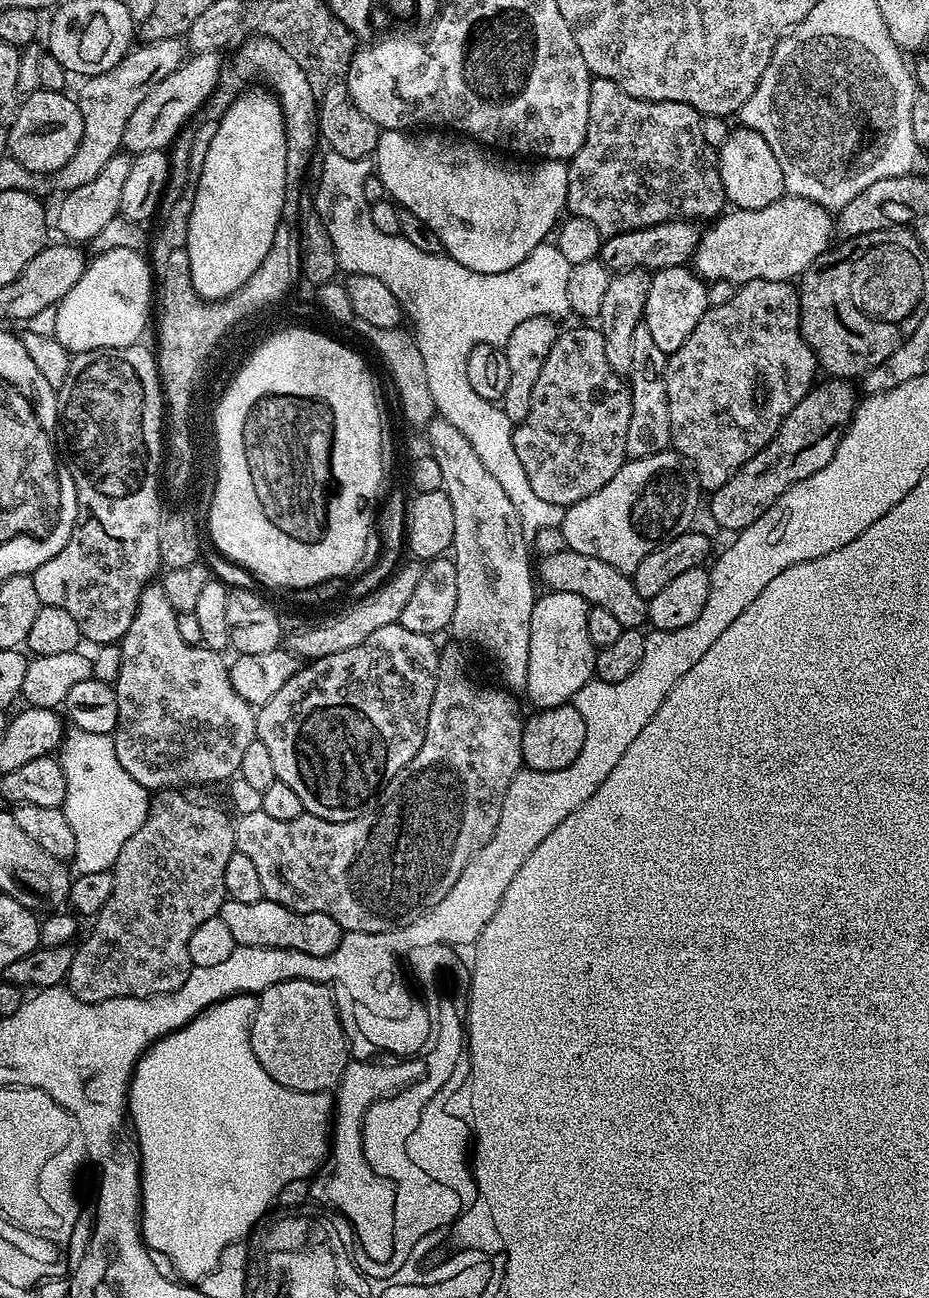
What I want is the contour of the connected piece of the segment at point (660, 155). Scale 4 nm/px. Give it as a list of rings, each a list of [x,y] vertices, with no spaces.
[[[595,77],[590,86],[586,142],[582,142],[578,154],[567,161],[567,211],[592,222],[604,238],[667,220],[708,222],[719,217],[726,208],[720,161],[717,149],[704,133],[703,122],[701,112],[686,102],[639,100],[626,94],[614,82]]]

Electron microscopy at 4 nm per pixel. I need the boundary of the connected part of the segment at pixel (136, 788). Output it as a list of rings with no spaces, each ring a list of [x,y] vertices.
[[[69,727],[63,733],[62,743],[58,749],[58,759],[62,766],[62,774],[66,774],[66,798],[64,813],[66,822],[70,822],[70,830],[74,830],[74,868],[79,874],[98,874],[111,869],[118,858],[122,846],[126,846],[126,838],[142,826],[148,817],[150,803],[149,789],[143,788],[126,770],[122,770],[122,762],[116,757],[116,741],[106,734],[90,734],[81,728]]]

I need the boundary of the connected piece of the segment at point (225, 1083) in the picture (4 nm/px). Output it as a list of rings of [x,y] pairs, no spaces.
[[[241,994],[239,996],[228,996],[224,1000],[220,1000],[216,1004],[210,1005],[205,1012],[200,1012],[194,1019],[192,1019],[192,1021],[190,1021],[190,1023],[182,1025],[177,1032],[171,1032],[169,1036],[161,1036],[160,1039],[157,1040],[156,1043],[140,1057],[140,1061],[136,1063],[136,1067],[130,1081],[130,1091],[128,1094],[128,1103],[126,1108],[130,1113],[131,1127],[132,1124],[136,1127],[136,1136],[134,1132],[134,1140],[138,1145],[138,1159],[140,1161],[140,1198],[142,1201],[140,1230],[144,1237],[144,1243],[148,1245],[149,1249],[151,1249],[157,1257],[165,1256],[165,1258],[172,1263],[173,1270],[177,1272],[175,1275],[184,1282],[201,1282],[204,1280],[206,1276],[210,1274],[211,1271],[214,1271],[214,1269],[219,1265],[219,1259],[222,1258],[222,1250],[225,1250],[226,1246],[230,1246],[231,1243],[243,1241],[245,1237],[247,1237],[247,1232],[250,1231],[251,1228],[267,1214],[268,1207],[270,1207],[272,1203],[275,1205],[277,1201],[279,1201],[282,1186],[287,1186],[289,1182],[294,1182],[295,1180],[308,1180],[309,1177],[311,1177],[313,1173],[321,1167],[329,1153],[330,1125],[333,1123],[333,1093],[331,1091],[299,1092],[298,1090],[290,1090],[286,1086],[282,1086],[278,1082],[274,1082],[274,1078],[270,1078],[270,1074],[266,1074],[266,1070],[262,1070],[262,1066],[258,1062],[258,1058],[254,1058],[254,1050],[250,1046],[250,1026],[252,1025],[252,1019],[256,1013],[256,1002],[257,997],[255,995]]]

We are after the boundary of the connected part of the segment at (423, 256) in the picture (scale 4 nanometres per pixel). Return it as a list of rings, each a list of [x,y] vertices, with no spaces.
[[[329,151],[322,162],[322,174],[315,188],[315,210],[326,226],[326,234],[330,234],[330,242],[334,242],[336,266],[341,273],[348,276],[370,274],[370,278],[378,278],[398,298],[403,315],[412,319],[416,327],[414,339],[418,350],[422,354],[422,366],[426,366],[426,383],[430,386],[430,398],[434,398],[434,406],[439,419],[450,422],[464,437],[470,446],[474,446],[474,454],[482,458],[482,466],[494,474],[494,478],[502,490],[506,490],[506,498],[510,498],[514,510],[518,510],[518,518],[522,522],[525,533],[535,534],[547,528],[559,528],[564,521],[564,509],[554,502],[546,502],[538,498],[526,478],[526,470],[522,470],[522,462],[518,462],[518,454],[514,451],[514,438],[512,420],[506,418],[503,407],[499,403],[482,398],[474,394],[470,386],[470,378],[466,378],[466,358],[470,358],[470,350],[479,344],[494,344],[503,346],[514,334],[522,322],[528,318],[539,316],[569,315],[566,286],[570,279],[572,264],[566,260],[565,255],[552,242],[539,244],[518,266],[510,270],[502,270],[502,274],[482,274],[462,266],[457,260],[447,254],[435,252],[426,254],[426,250],[418,250],[418,246],[406,242],[402,235],[391,236],[381,234],[370,218],[372,205],[368,204],[363,193],[364,179],[370,174],[368,160],[355,160],[342,158],[342,154]]]

